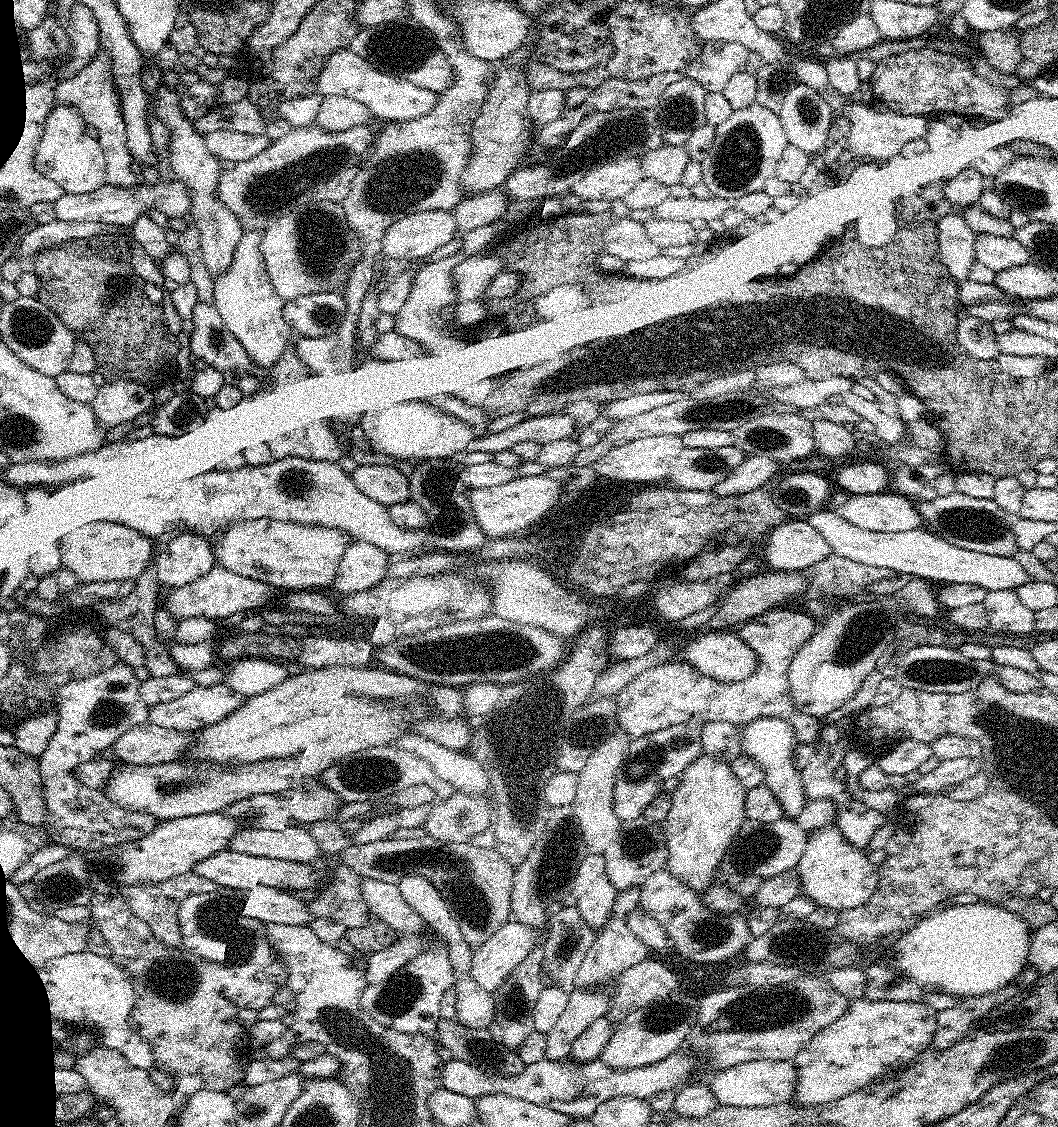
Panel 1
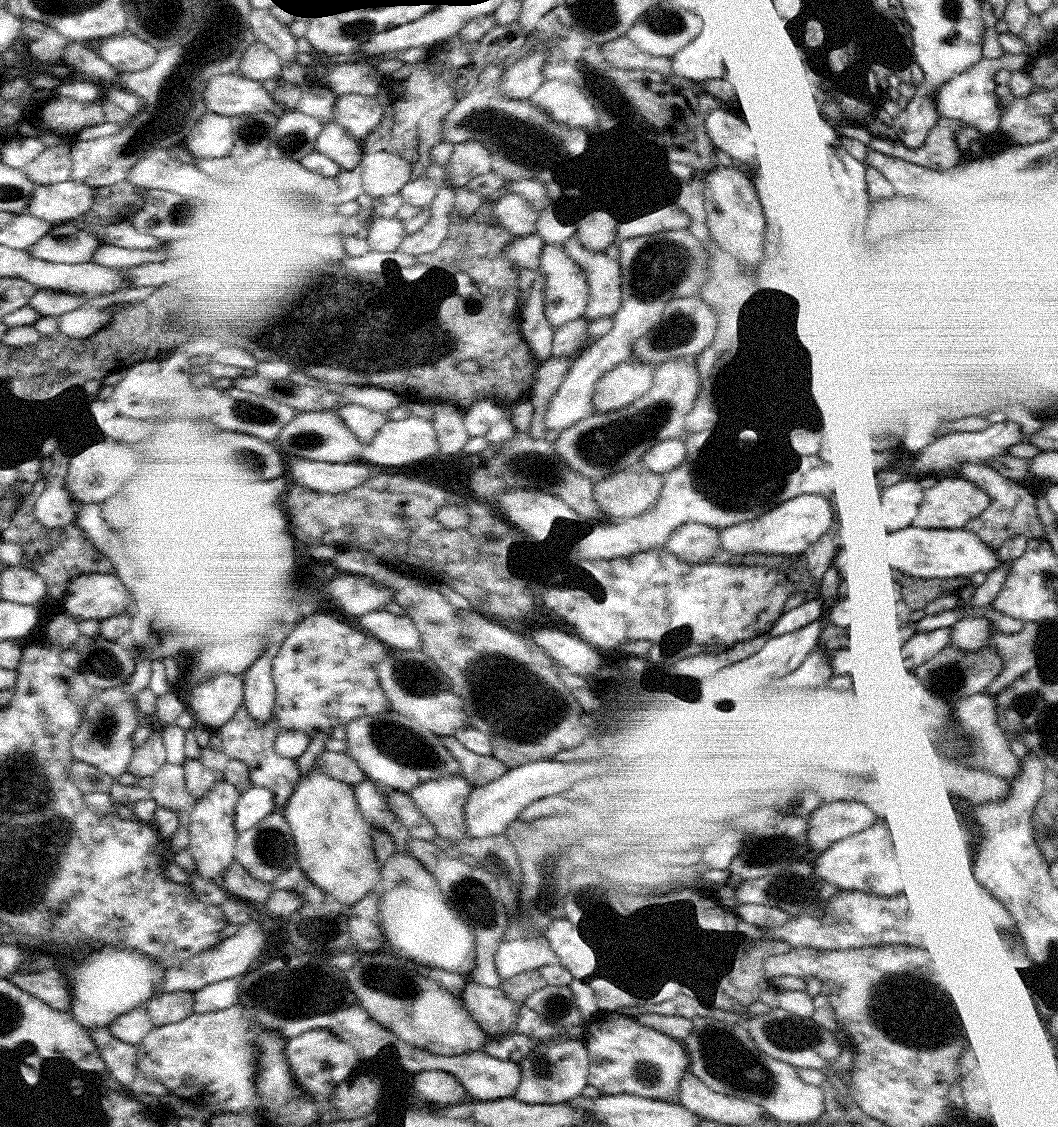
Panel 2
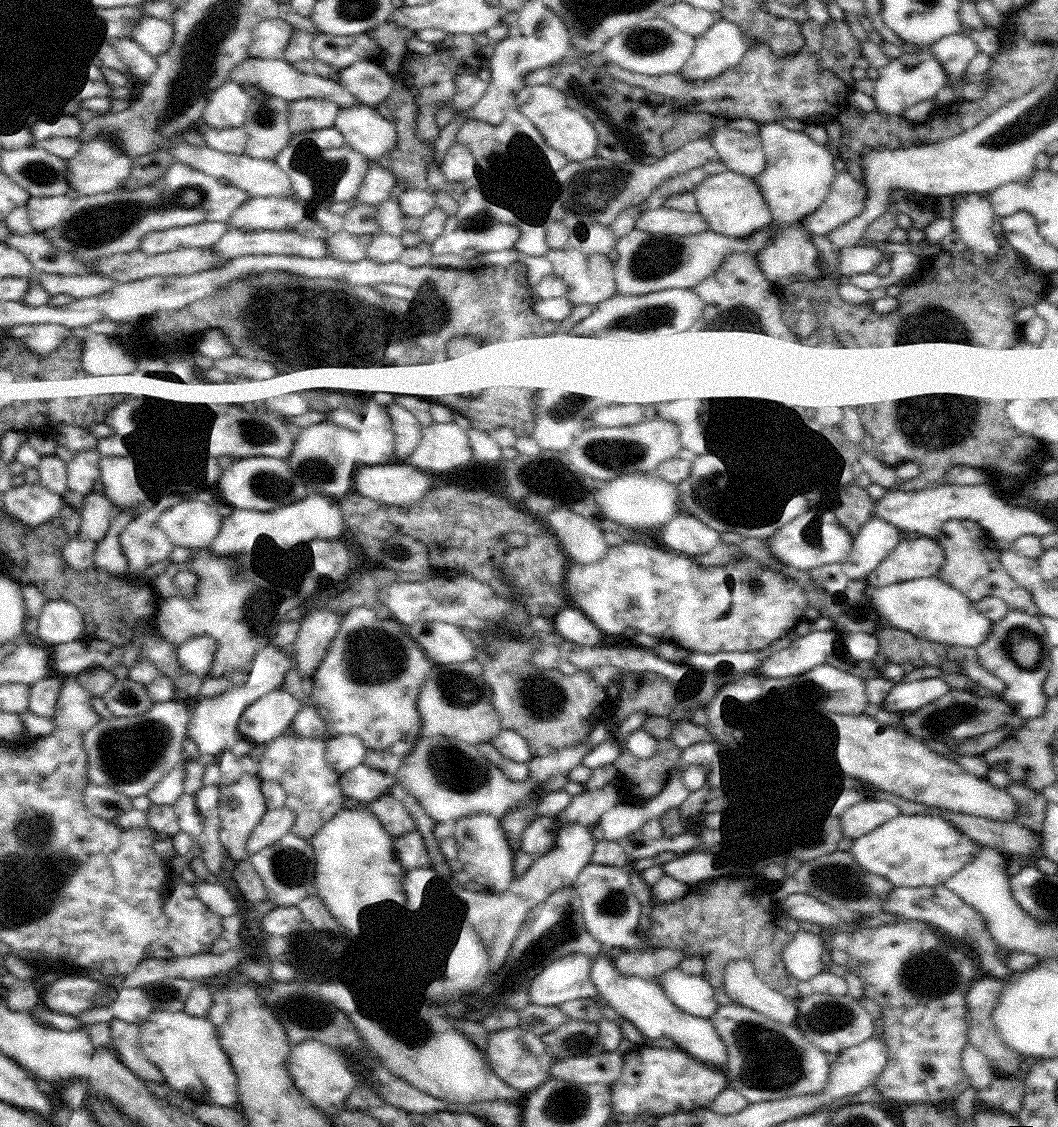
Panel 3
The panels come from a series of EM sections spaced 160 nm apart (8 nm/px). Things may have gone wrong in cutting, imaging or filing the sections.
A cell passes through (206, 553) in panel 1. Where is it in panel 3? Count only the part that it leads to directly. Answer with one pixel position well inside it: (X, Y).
(877, 539)

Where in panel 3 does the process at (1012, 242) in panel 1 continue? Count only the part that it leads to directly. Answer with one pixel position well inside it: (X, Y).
(42, 212)

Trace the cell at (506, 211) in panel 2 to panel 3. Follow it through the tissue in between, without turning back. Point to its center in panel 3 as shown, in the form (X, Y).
(533, 240)

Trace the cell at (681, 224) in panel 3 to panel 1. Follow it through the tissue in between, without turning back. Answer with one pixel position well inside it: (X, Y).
(419, 235)

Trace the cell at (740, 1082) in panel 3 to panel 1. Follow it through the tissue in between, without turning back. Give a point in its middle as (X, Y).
(261, 1110)

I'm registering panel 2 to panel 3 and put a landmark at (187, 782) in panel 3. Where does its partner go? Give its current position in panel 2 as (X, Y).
(165, 747)

